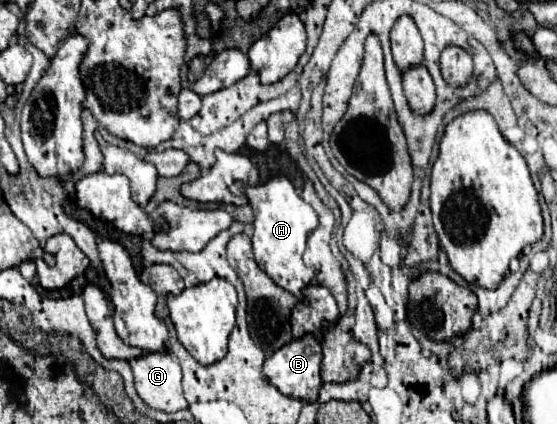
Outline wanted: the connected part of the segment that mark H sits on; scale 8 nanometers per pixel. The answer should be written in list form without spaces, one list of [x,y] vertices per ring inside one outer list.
[[[273,177],[267,183],[247,187],[245,195],[249,197],[249,203],[253,207],[253,253],[257,265],[283,289],[293,293],[295,297],[301,297],[301,291],[313,283],[315,273],[309,269],[301,255],[305,251],[305,243],[309,233],[317,227],[317,213],[309,203],[305,203],[293,183],[287,177]]]

